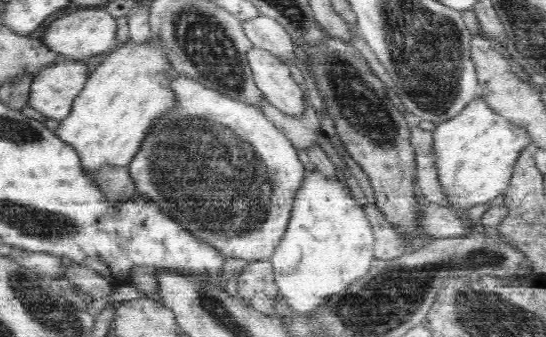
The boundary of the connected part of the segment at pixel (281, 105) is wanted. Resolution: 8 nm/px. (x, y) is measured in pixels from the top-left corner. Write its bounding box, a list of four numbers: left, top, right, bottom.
[247,48,307,116]

